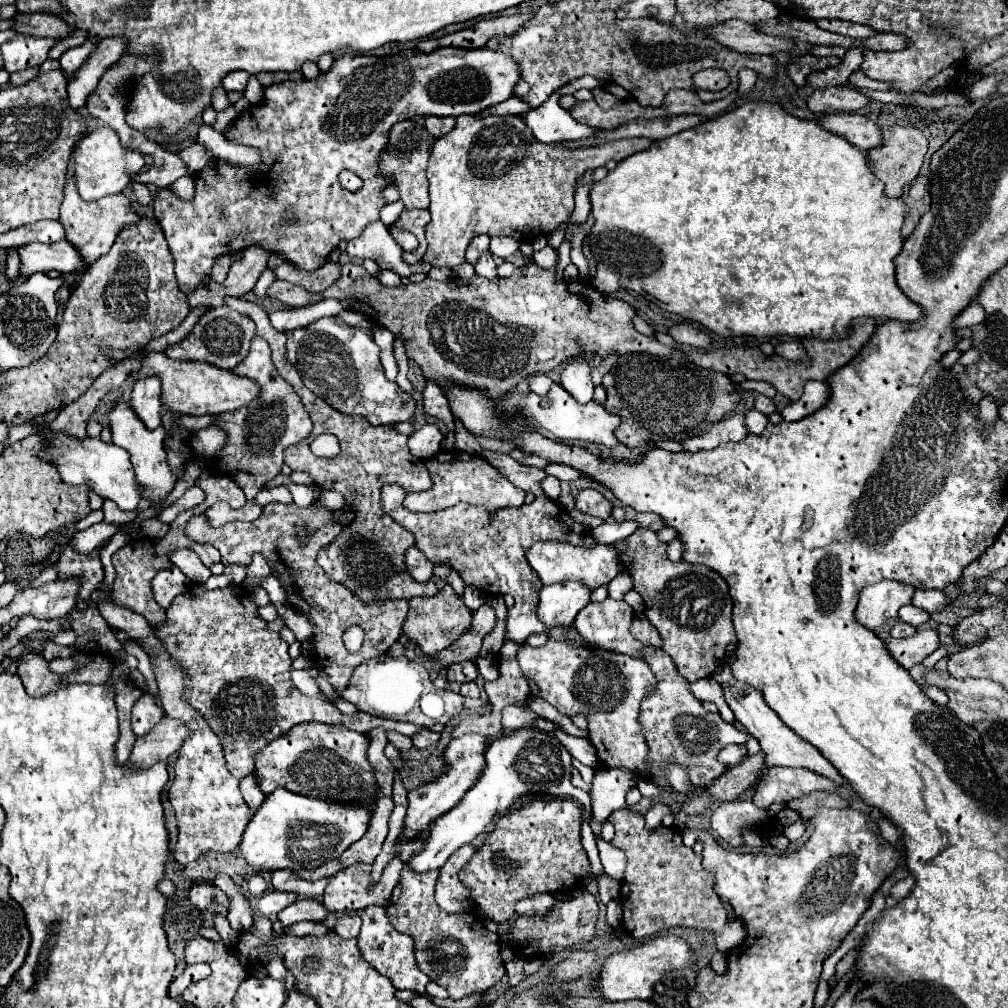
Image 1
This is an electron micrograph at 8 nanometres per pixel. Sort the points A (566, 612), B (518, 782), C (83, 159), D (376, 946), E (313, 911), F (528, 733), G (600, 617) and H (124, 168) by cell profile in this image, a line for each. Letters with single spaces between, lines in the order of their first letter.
A
B F
C H
D
E
G

